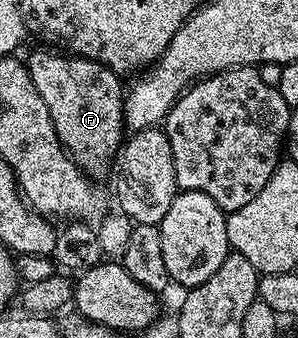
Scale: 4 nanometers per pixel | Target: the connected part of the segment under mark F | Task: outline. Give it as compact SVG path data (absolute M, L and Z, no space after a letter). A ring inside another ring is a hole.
M48 48L38 49L42 50L27 56L26 63L36 90L48 105L57 138L86 174L101 178L112 168L124 142L125 103L121 77L114 70L88 58Z

